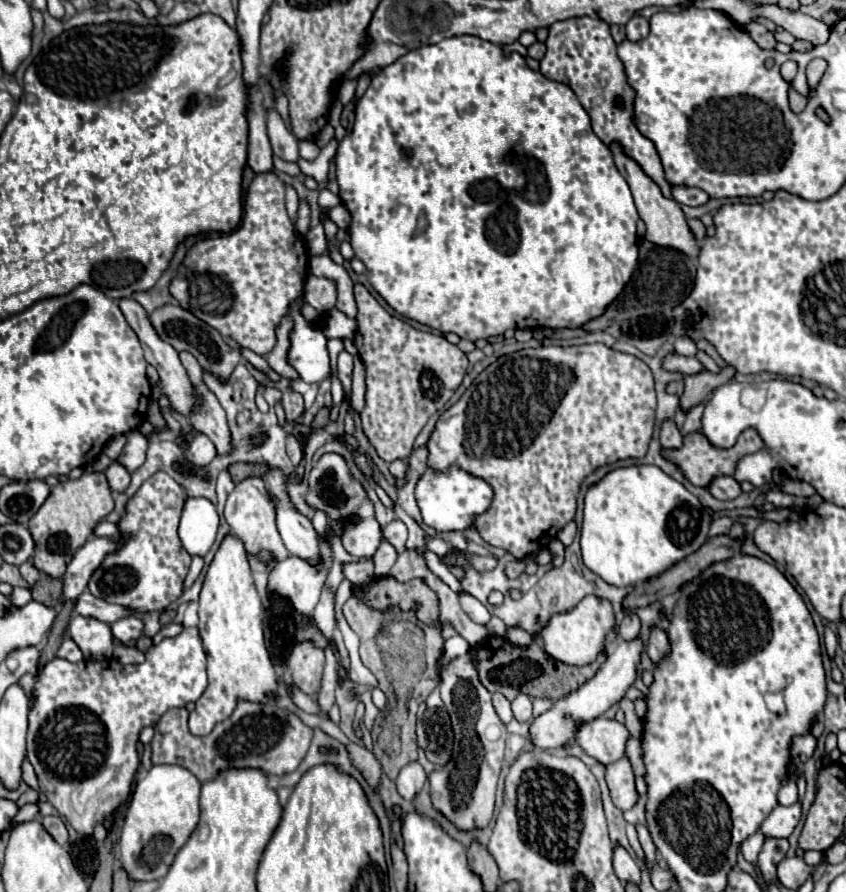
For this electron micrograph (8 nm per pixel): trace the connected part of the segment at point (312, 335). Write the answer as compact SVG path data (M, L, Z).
M293 300L289 304L289 314L295 322L291 332L289 364L299 372L299 376L309 384L321 384L331 376L331 360L327 354L327 338L321 330L313 328L303 316L303 300Z

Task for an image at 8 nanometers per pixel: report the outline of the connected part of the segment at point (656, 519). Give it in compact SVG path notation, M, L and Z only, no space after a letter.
M651 464L615 468L585 494L581 526L583 562L607 584L637 584L693 554L707 540L709 524L711 516L699 500L661 468Z

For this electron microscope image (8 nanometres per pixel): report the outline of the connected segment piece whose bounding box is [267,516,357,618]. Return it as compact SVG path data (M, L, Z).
M345 516L341 520L333 520L329 530L325 532L329 536L329 540L325 540L325 534L317 536L319 544L321 544L321 556L319 556L317 564L309 564L307 560L297 560L297 556L289 556L289 558L281 560L269 572L269 586L267 586L269 592L275 592L275 594L287 598L297 612L311 618L313 610L315 610L315 604L319 602L319 594L323 590L323 584L325 584L325 580L329 576L329 570L333 566L333 538L341 538L341 532L345 532L345 524L355 524L355 522L357 522L357 516Z

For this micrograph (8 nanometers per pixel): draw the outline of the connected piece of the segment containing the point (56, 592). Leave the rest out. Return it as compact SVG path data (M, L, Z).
M43 578L31 588L33 600L41 600L41 604L49 604L49 608L55 608L61 604L61 588L63 588L61 580Z

